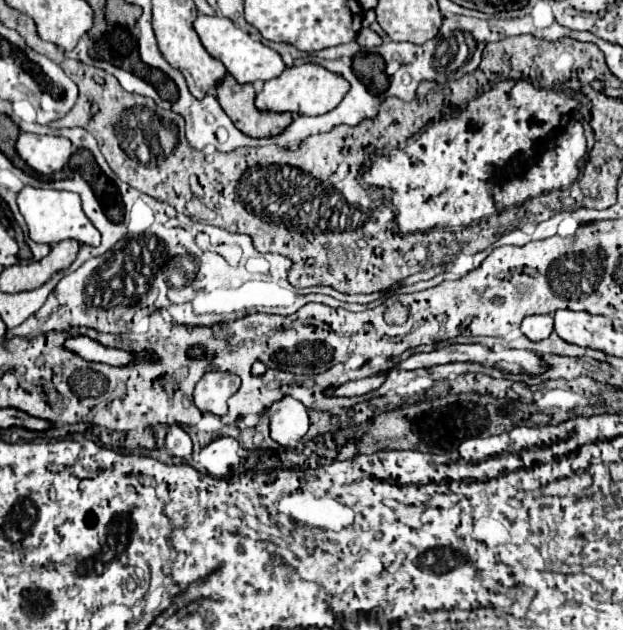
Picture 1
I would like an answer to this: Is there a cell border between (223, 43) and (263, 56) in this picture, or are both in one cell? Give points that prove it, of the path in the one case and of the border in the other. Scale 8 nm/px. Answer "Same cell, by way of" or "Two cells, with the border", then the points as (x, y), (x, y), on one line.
Same cell, by way of (243, 53)

